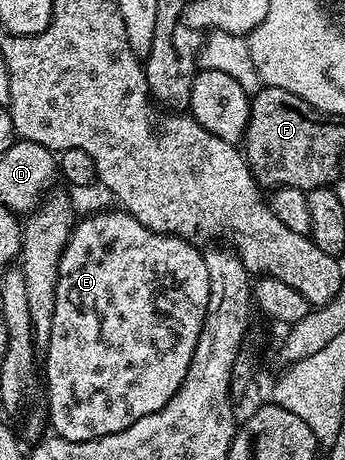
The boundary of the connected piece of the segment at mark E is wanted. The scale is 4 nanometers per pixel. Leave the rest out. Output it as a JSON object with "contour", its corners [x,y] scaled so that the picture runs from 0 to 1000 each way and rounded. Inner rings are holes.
{"contour":[[[354,454],[336,459],[310,459],[301,467],[264,467],[255,476],[232,474],[214,498],[206,502],[200,524],[188,533],[188,541],[177,550],[177,567],[171,570],[171,600],[165,602],[165,663],[154,663],[154,724],[142,733],[142,750],[130,765],[136,778],[136,807],[130,798],[130,833],[136,824],[136,893],[130,891],[133,909],[142,913],[142,928],[148,928],[168,952],[188,959],[258,959],[261,954],[290,954],[316,941],[351,941],[351,933],[362,933],[374,924],[386,924],[386,915],[397,915],[409,907],[420,907],[432,898],[461,893],[484,874],[507,861],[513,846],[536,828],[536,811],[548,802],[548,785],[559,776],[559,759],[571,750],[571,733],[583,724],[583,707],[594,698],[594,680],[606,663],[606,585],[594,585],[594,567],[588,565],[588,546],[580,543],[562,526],[539,520],[519,520],[507,511],[470,511],[452,502],[435,502],[420,489],[409,489],[409,480],[397,480],[380,467],[368,465]],[[333,659],[345,665],[345,676],[357,687],[348,689],[345,728],[333,722]]]}

